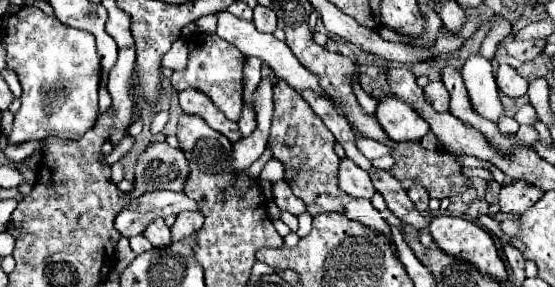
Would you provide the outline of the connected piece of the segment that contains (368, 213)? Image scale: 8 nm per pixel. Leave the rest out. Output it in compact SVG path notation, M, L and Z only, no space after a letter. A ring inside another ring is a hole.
M279 81L277 87L273 87L273 99L275 99L275 123L271 123L271 149L273 157L279 159L285 165L285 181L289 183L291 191L295 197L305 201L307 211L311 215L327 213L327 211L337 211L343 213L345 217L359 221L365 227L371 227L373 231L387 235L391 239L391 227L389 223L379 215L379 211L371 205L367 199L351 199L347 193L339 191L337 187L337 169L339 169L339 157L333 151L335 137L327 127L323 127L323 121L311 111L307 101L293 91L285 81ZM295 127L297 129L297 141L293 147L285 145L287 129Z

